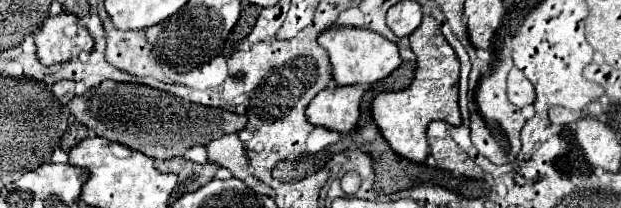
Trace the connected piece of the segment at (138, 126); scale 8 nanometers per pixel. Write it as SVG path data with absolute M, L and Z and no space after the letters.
M103 81L85 95L73 97L67 107L71 115L75 115L75 119L85 127L93 129L95 135L113 143L123 143L153 159L183 157L187 149L195 145L207 145L215 137L239 133L247 125L245 115L187 103L175 95L151 89L147 85L117 81Z

